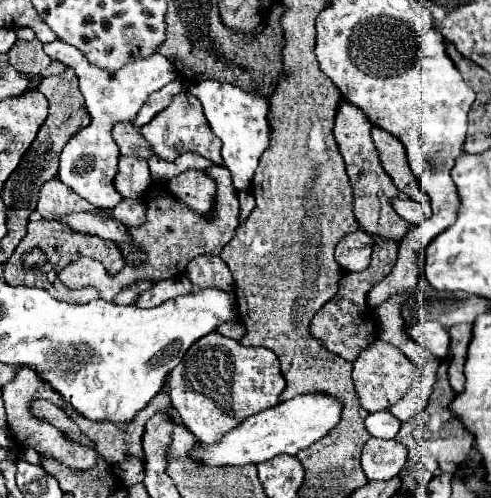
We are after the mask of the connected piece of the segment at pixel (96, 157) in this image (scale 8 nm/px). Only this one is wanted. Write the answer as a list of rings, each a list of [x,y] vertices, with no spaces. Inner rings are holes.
[[[60,41],[46,43],[44,51],[46,55],[50,55],[50,59],[58,59],[76,71],[80,79],[80,91],[86,99],[86,109],[92,117],[90,125],[78,131],[62,149],[58,179],[64,185],[68,185],[74,193],[78,193],[82,199],[92,203],[94,207],[112,211],[118,203],[122,203],[122,197],[118,195],[118,191],[114,191],[114,171],[118,171],[120,153],[112,137],[112,127],[118,121],[132,123],[142,103],[150,97],[150,93],[174,81],[178,73],[174,71],[174,65],[168,63],[168,59],[164,59],[164,55],[160,53],[154,53],[146,59],[130,59],[126,67],[110,73],[90,65],[90,61],[76,47],[70,47],[68,43],[60,43]]]

